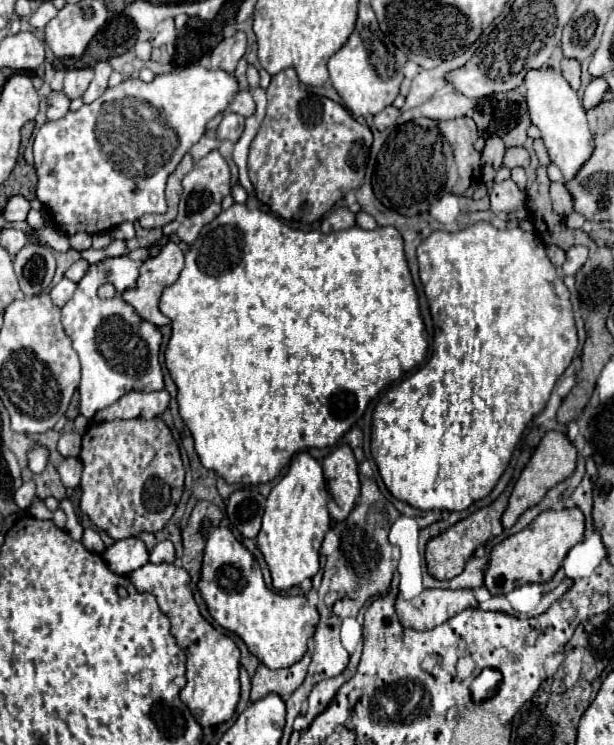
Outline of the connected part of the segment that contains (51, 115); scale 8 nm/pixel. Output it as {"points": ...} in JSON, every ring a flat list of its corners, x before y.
{"points":[[53,91,49,93,47,97,47,103,49,103,49,109,47,109,47,119,61,119,63,115,67,115,69,111,69,99,63,95,63,91]]}

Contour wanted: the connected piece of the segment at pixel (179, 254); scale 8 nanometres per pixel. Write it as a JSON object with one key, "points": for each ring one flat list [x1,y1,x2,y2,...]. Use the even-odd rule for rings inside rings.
{"points":[[173,241,163,247,163,251,147,259,141,265,139,285,137,289,125,291,123,299,135,307,135,311,145,319,155,323,157,327,169,325,169,317,159,311,159,297,165,287,173,285,183,269,183,251]]}

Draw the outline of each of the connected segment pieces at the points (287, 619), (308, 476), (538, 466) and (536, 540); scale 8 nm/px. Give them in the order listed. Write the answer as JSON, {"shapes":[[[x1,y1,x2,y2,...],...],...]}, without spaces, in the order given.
{"shapes":[[[209,521,201,525,205,533,203,567,199,591,211,617,227,631,239,635,249,651,269,669,295,665,307,651,307,641,315,635,319,611,315,601,305,595,279,595,267,589,259,563,247,547,227,527,215,527]],[[305,451,297,453,289,465,289,473,271,489,267,497,267,505,263,513,263,527,257,535,257,545,271,571,275,589,287,591,291,587,297,587,301,585,303,579,311,579,319,571,319,549,321,549,321,541,325,533,329,531,329,523,331,523,327,501,329,501,329,495,327,495,327,485,325,485,321,465]],[[549,431,541,443,537,445,531,461,527,463,527,467,521,471,521,477,517,479,513,493,509,497,509,505,503,513,503,527,509,529,517,523,517,519,531,507,535,507,549,489,553,489,557,483,565,481,569,475,573,475,575,471,575,463,577,463,577,449,575,445,565,437,565,433,561,431]],[[577,507,561,511,549,509,541,513,523,531,507,537,505,541,493,547,485,571,485,587,489,589,491,595,507,595,515,587,527,583,551,581,551,577,559,571,563,559,567,557,567,551,571,551,575,543,583,541,583,531,585,531,585,517]]]}

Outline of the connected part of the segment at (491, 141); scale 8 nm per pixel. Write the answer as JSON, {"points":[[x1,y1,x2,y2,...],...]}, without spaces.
{"points":[[489,137,489,139,485,141,483,151,481,151,481,159,483,159,483,163,489,163,489,165,493,165,495,169,499,169,505,151,507,151,507,149,505,149,501,137]]}

